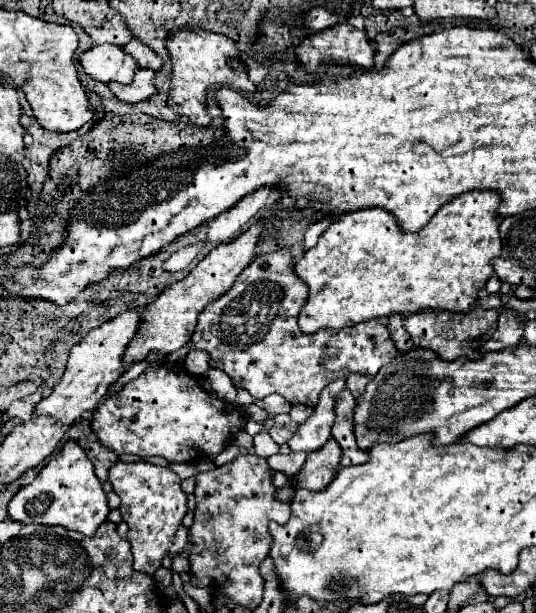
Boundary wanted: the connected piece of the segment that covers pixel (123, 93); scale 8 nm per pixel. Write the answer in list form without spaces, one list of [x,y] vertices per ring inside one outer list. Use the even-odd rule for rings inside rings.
[[[139,69],[137,75],[133,77],[133,81],[129,85],[121,85],[121,83],[109,83],[111,93],[123,101],[123,103],[139,103],[143,99],[147,99],[149,95],[155,93],[155,85],[153,85],[153,75],[155,71],[151,69]]]

